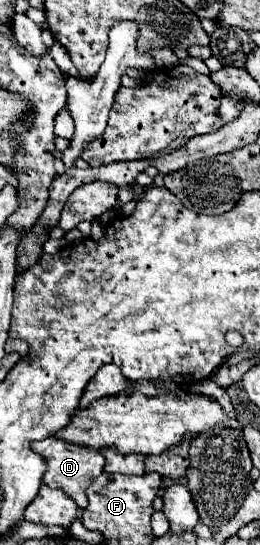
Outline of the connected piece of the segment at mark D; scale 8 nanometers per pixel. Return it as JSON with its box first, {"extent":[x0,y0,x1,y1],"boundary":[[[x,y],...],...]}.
{"extent":[31,438,105,508],"boundary":[[[45,438],[45,440],[39,440],[39,442],[31,442],[31,450],[41,454],[47,462],[47,470],[43,474],[43,484],[47,484],[49,488],[63,490],[67,496],[71,496],[77,502],[79,508],[85,508],[87,506],[85,490],[93,482],[93,478],[97,478],[103,472],[105,456],[97,450],[77,446],[77,444],[69,444],[69,442],[63,442],[59,438]]]}

